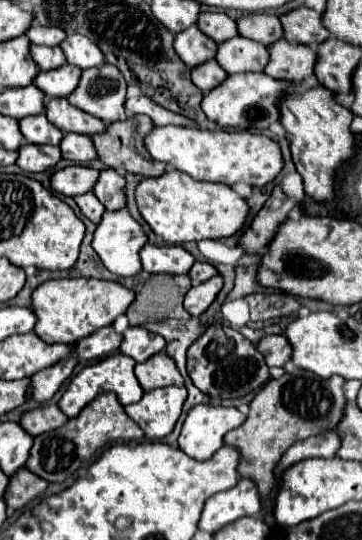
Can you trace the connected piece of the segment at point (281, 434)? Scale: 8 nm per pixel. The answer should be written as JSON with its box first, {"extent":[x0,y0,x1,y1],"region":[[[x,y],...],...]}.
{"extent":[225,370,345,500],"region":[[[295,370],[277,380],[269,380],[251,400],[247,420],[225,436],[225,444],[237,448],[239,452],[237,472],[257,484],[263,500],[275,488],[273,468],[283,452],[297,440],[333,430],[339,424],[345,406],[343,384],[345,380],[341,376],[321,380],[319,376],[313,376],[313,372],[305,370]]]}

